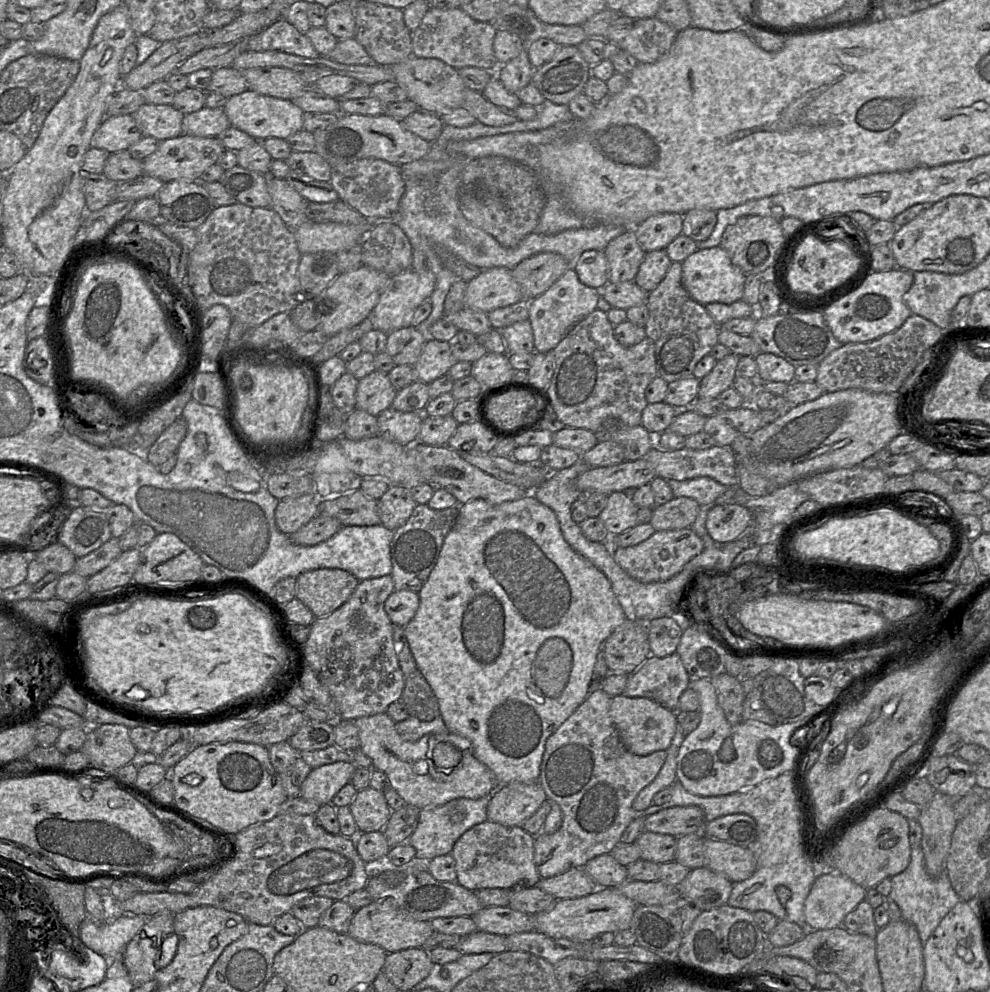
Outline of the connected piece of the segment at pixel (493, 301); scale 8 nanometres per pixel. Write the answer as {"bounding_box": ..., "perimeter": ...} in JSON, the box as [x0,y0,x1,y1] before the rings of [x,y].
{"bounding_box":[464,267,523,313],"perimeter":[[[502,267],[483,270],[467,282],[464,306],[488,313],[523,299],[511,270]]]}

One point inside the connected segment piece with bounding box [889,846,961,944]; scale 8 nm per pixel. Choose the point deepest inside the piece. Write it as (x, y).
(924, 901)

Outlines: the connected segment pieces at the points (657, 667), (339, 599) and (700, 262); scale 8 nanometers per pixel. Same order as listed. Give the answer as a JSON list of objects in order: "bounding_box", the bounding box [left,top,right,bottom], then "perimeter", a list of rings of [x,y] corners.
[{"bounding_box":[622,652,690,711],"perimeter":[[[676,652],[665,657],[650,655],[636,671],[628,674],[622,694],[648,698],[676,711],[679,698],[690,682],[690,675]]]},{"bounding_box":[296,568,359,617],"perimeter":[[[322,568],[296,578],[296,598],[314,614],[325,617],[342,606],[355,591],[359,580],[346,570]]]},{"bounding_box":[682,247,746,305],"perimeter":[[[721,247],[698,249],[682,262],[682,284],[697,302],[707,305],[718,302],[730,304],[743,298],[746,274],[734,265]]]}]

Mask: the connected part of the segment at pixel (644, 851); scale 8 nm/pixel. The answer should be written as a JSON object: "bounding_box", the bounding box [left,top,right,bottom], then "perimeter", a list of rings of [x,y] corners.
{"bounding_box":[634,831,677,864],"perimeter":[[[643,831],[634,842],[640,850],[640,859],[663,864],[675,861],[677,838],[668,834]]]}

